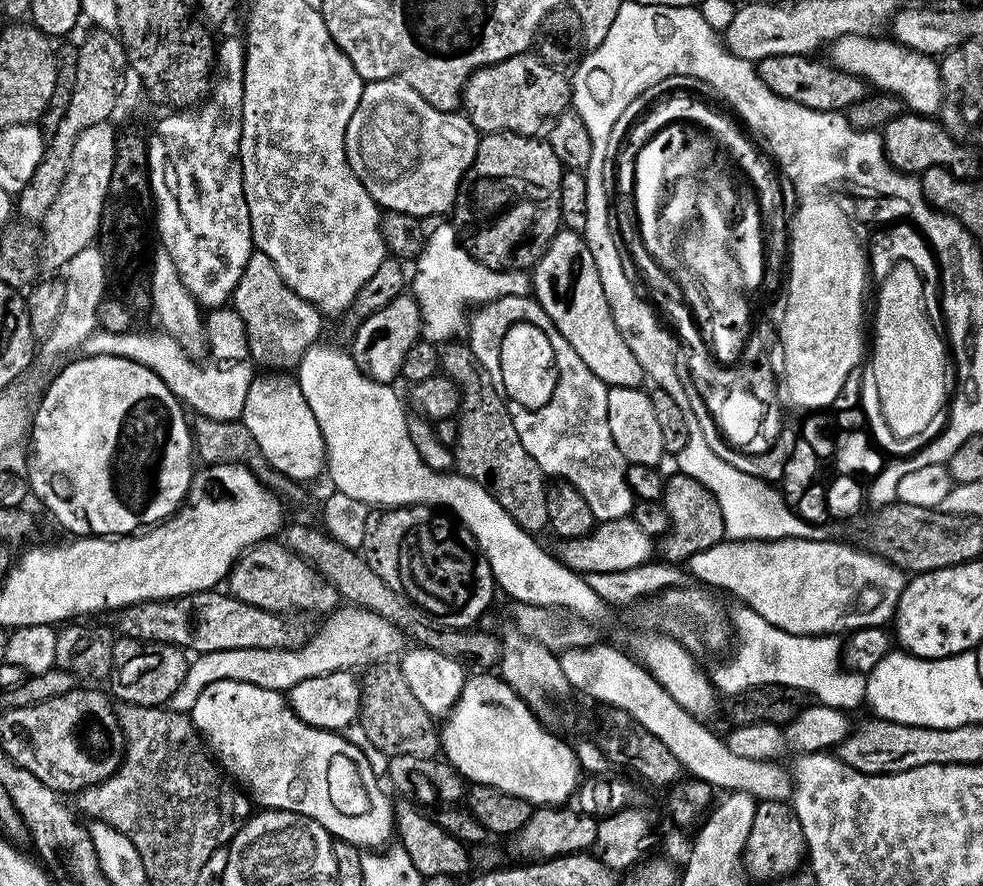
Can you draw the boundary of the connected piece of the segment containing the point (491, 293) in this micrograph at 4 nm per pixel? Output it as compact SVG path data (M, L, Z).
M455 223L440 224L436 229L427 233L427 243L421 250L420 256L414 261L416 273L410 276L410 292L420 303L422 322L420 323L420 335L432 345L439 345L449 338L465 331L466 312L464 316L464 304L471 306L483 306L503 296L527 296L530 292L530 276L524 270L501 270L499 268L487 268L482 262L478 262L460 243Z

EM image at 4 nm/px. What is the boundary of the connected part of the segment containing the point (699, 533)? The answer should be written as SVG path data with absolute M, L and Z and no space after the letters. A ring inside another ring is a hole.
M677 471L675 475L669 475L664 482L662 503L671 520L671 528L659 541L658 548L664 551L662 556L667 563L679 565L702 550L710 550L710 546L719 544L726 535L722 510L714 494L702 482L688 477L684 472Z

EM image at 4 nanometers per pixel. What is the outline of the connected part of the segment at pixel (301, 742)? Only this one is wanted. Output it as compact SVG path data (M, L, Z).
M219 680L198 694L190 715L192 725L200 731L219 767L241 789L247 790L261 809L297 812L320 823L331 837L345 840L361 850L383 849L389 843L387 840L393 839L393 801L388 801L387 794L376 785L378 776L372 772L361 745L351 744L340 732L327 732L325 728L302 722L281 693L250 682Z

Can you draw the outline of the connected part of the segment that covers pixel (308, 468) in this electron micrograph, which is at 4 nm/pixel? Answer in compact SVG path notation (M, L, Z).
M286 372L255 375L247 390L240 421L258 442L267 465L293 480L308 480L323 473L327 465L325 440L314 412L302 394L299 381Z

